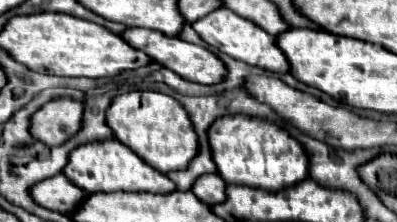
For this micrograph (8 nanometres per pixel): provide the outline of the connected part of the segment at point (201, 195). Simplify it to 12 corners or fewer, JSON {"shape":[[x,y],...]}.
{"shape":[[201,175],[191,193],[205,205],[225,201],[225,181]]}

